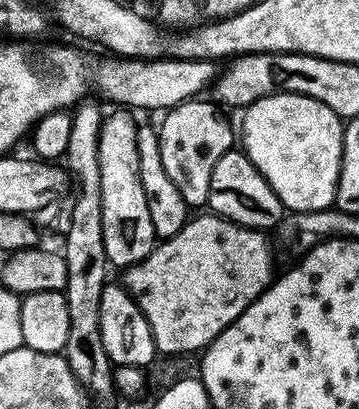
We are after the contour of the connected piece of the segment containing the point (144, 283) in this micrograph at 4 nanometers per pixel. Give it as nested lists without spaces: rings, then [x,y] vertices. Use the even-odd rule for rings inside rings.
[[[203,214],[192,215],[177,234],[156,243],[149,258],[122,273],[121,283],[137,302],[141,314],[145,314],[156,353],[162,355],[163,352],[167,356],[179,356],[182,352],[198,353],[212,344],[225,326],[233,323],[263,291],[271,287],[276,275],[272,241],[268,237],[266,240],[260,229],[243,228],[214,214],[199,215]]]

